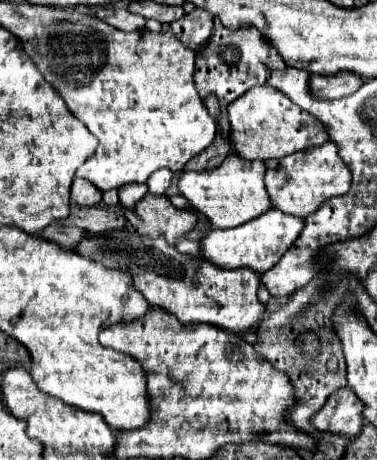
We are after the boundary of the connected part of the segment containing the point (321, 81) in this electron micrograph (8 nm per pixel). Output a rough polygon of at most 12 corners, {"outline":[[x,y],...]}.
{"outline":[[357,74],[309,78],[315,98],[339,100],[361,88]]}

